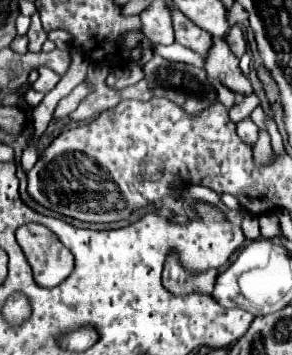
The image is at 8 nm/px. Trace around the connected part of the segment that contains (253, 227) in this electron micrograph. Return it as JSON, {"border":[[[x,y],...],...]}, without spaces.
{"border":[[[251,213],[245,215],[245,219],[243,219],[243,233],[245,233],[247,239],[259,239],[261,237],[257,215],[251,215]]]}

